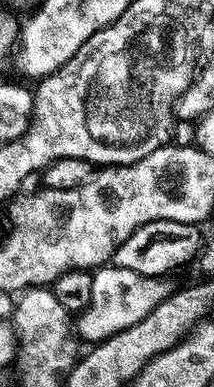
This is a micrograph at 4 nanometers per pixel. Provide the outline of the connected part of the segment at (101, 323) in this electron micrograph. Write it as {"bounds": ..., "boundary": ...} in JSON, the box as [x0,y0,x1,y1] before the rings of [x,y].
{"bounds":[75,265,174,345],"boundary":[[[115,265],[95,268],[92,280],[94,290],[90,305],[75,320],[79,338],[88,345],[101,343],[114,337],[114,333],[122,333],[122,329],[130,329],[130,325],[138,325],[138,321],[142,321],[150,309],[162,305],[162,301],[166,301],[174,290],[171,278],[162,275],[146,277],[142,273],[134,273],[134,269],[122,269]]]}

